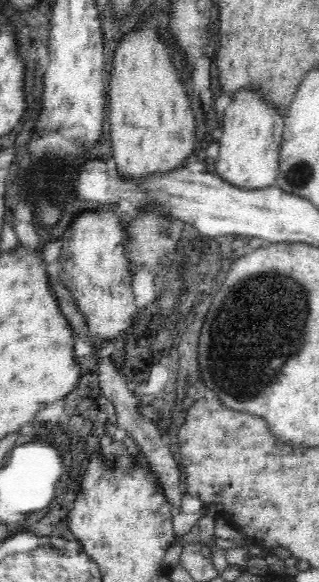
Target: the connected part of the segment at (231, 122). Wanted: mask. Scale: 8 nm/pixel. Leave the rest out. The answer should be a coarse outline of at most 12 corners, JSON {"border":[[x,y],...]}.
{"border":[[238,90],[222,114],[217,176],[274,186],[284,114]]}

